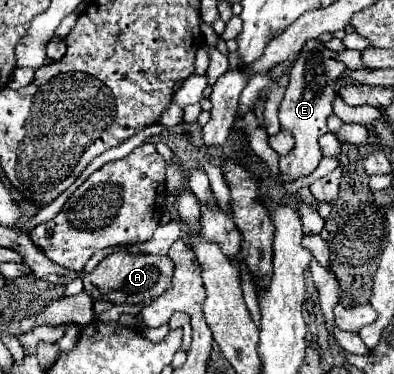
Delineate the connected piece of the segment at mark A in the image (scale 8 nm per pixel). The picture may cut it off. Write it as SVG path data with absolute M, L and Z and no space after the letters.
M115 251L109 257L105 257L93 271L83 275L83 289L93 295L93 299L107 299L115 305L135 305L147 299L157 299L165 293L167 285L171 285L171 273L173 273L173 261L167 255L147 255L139 253L133 255L129 251Z

